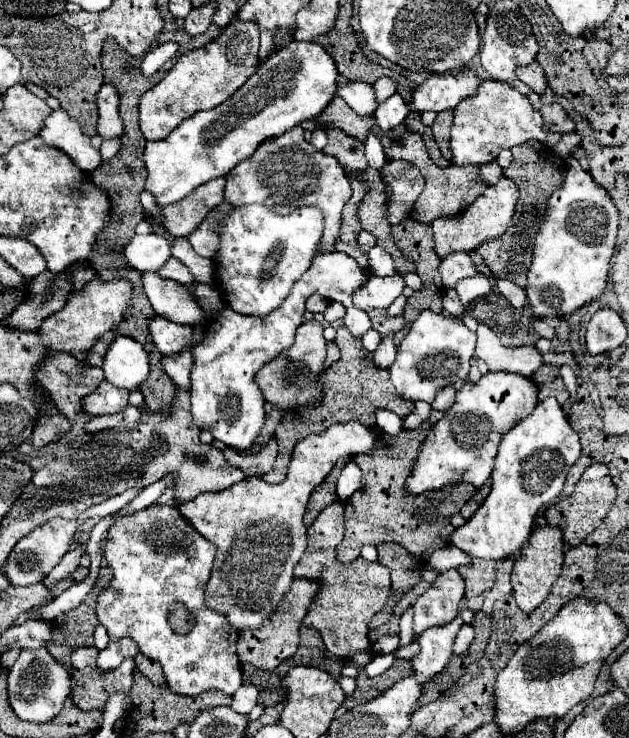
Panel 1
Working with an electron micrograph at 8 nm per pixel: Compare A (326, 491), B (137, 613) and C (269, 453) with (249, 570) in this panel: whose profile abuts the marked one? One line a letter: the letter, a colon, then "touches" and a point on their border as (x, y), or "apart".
A: touches (311, 493)
B: touches (210, 570)
C: touches (255, 475)

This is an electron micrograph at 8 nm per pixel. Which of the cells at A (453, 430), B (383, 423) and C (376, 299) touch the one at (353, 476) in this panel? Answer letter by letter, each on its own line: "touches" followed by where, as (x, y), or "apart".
A: apart
B: apart
C: apart

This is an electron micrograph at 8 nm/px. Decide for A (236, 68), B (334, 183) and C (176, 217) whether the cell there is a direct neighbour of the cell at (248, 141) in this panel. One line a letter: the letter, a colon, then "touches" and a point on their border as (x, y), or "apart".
A: touches (207, 109)
B: touches (257, 147)
C: touches (191, 191)

